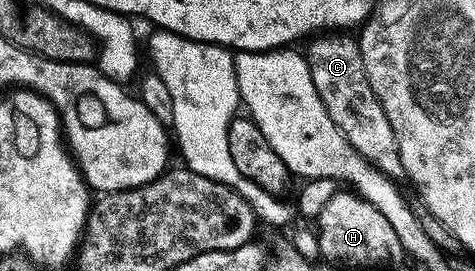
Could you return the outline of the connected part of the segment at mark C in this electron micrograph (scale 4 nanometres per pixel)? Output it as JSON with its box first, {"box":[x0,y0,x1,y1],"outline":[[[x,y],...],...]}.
{"box":[304,33,403,177],"outline":[[[322,33],[311,38],[309,43],[310,48],[305,48],[304,54],[312,73],[312,85],[316,85],[316,93],[320,93],[320,101],[324,101],[328,117],[332,117],[335,125],[342,130],[343,137],[377,171],[391,177],[401,176],[403,170],[398,142],[388,121],[388,113],[384,113],[376,93],[372,93],[357,38],[350,33]]]}

